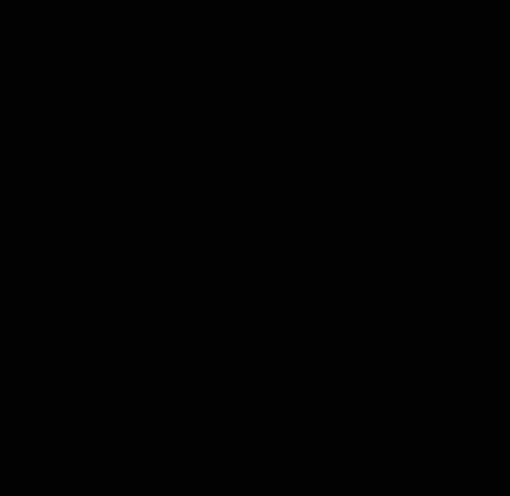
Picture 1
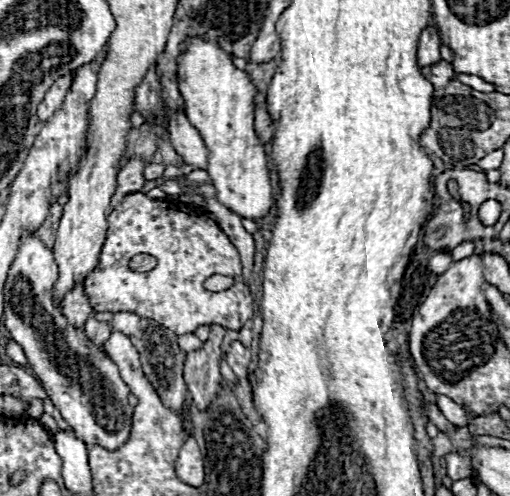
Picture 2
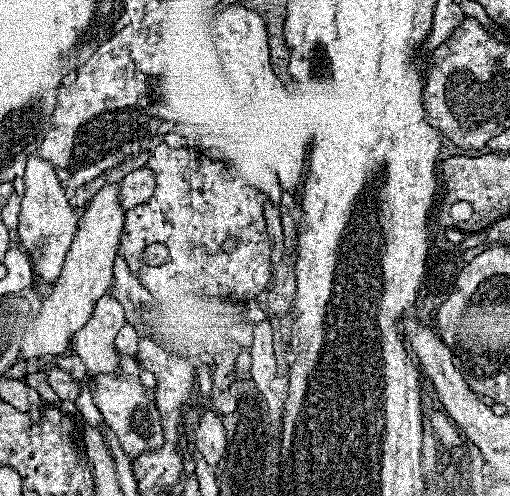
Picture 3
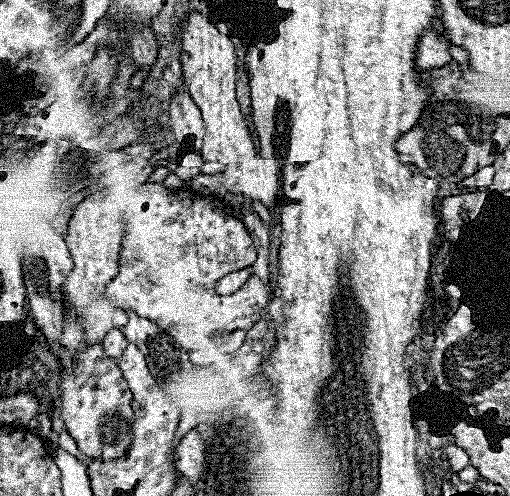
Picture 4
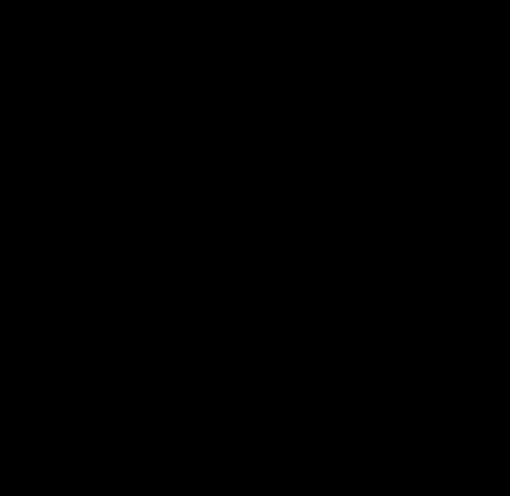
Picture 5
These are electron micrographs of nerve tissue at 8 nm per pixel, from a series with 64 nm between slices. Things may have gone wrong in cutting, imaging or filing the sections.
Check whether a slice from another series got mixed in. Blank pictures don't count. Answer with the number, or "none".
none

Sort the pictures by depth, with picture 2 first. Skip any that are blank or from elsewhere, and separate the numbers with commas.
2, 4, 3

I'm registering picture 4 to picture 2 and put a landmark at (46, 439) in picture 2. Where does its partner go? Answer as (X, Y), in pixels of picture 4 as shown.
(45, 453)

